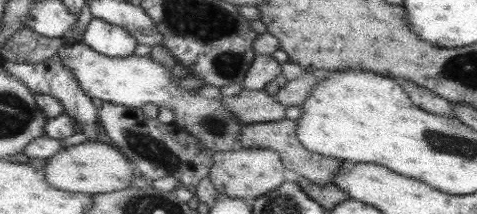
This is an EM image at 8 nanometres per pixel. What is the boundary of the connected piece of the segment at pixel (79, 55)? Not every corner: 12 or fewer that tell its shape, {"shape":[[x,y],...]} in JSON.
{"shape":[[84,41],[58,55],[89,96],[168,107],[211,152],[241,124],[219,99],[176,86],[148,55],[108,57]]}

